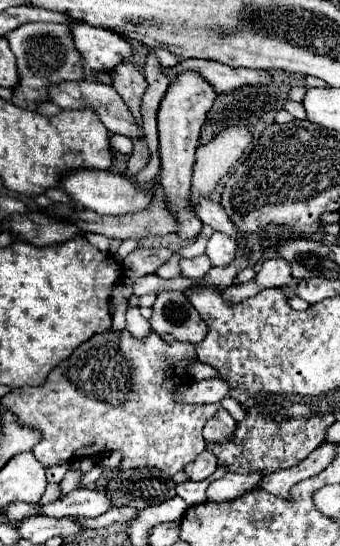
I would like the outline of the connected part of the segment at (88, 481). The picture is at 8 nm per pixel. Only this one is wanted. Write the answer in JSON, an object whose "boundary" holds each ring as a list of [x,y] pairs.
{"boundary":[[[94,457],[94,469],[88,473],[88,475],[84,475],[82,477],[82,481],[80,481],[79,488],[88,488],[88,487],[93,487],[94,483],[102,477],[102,471],[100,471],[100,467],[98,467],[98,457]]]}

